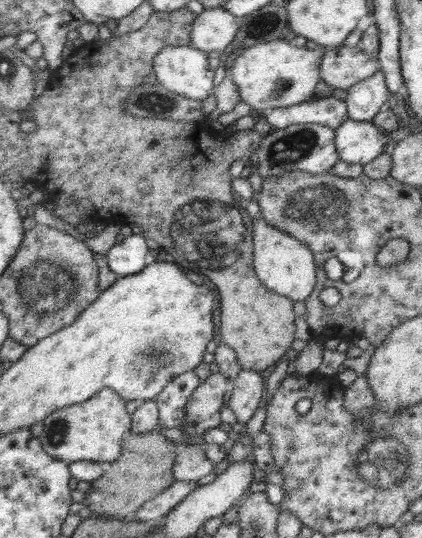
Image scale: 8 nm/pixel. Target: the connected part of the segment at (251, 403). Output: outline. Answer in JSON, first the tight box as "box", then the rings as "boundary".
{"box":[228,369,265,425],"boundary":[[[241,369],[232,381],[234,385],[228,407],[234,412],[237,422],[246,425],[265,395],[262,376],[259,372]]]}

